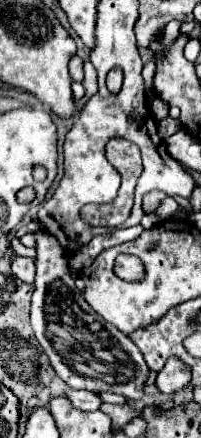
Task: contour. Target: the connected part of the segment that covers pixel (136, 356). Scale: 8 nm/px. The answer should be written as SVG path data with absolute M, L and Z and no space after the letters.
M39 233L35 249L37 277L31 301L31 325L43 351L49 355L55 373L71 389L101 389L119 393L131 401L141 399L149 367L139 347L89 307L71 277L69 255L61 251L61 245L53 239L53 235Z

